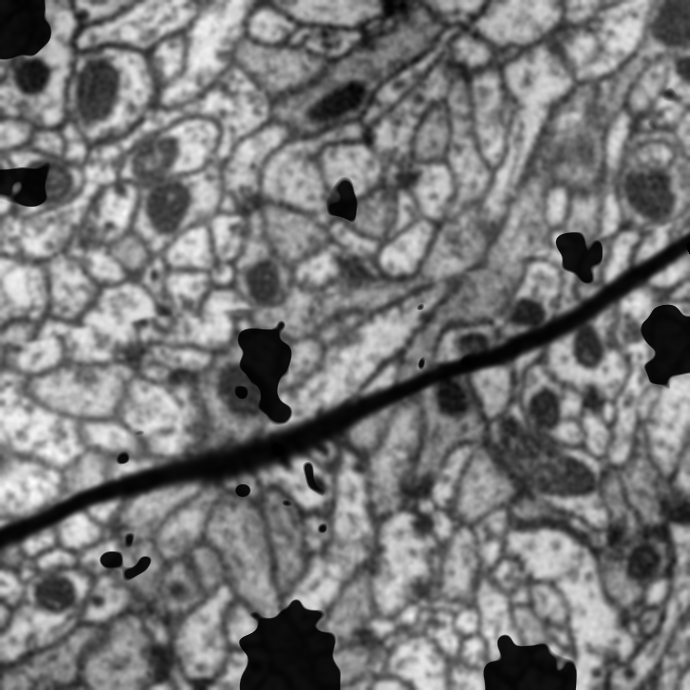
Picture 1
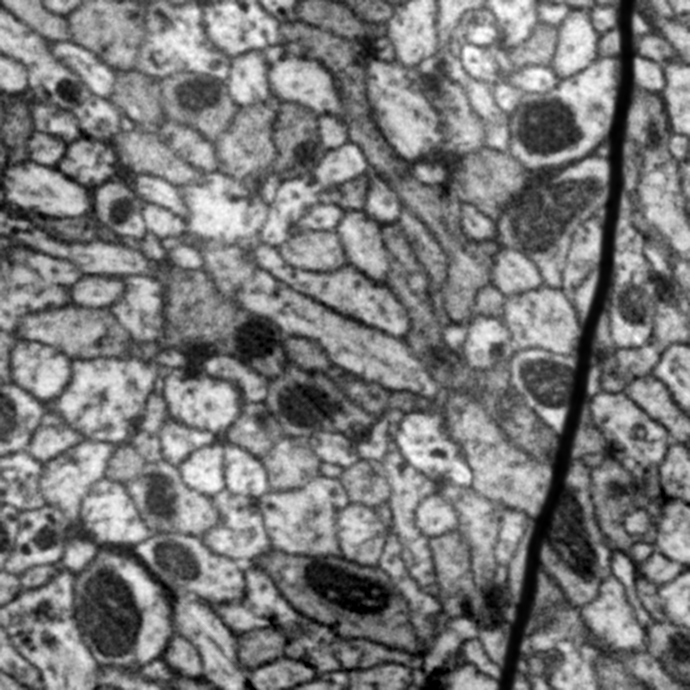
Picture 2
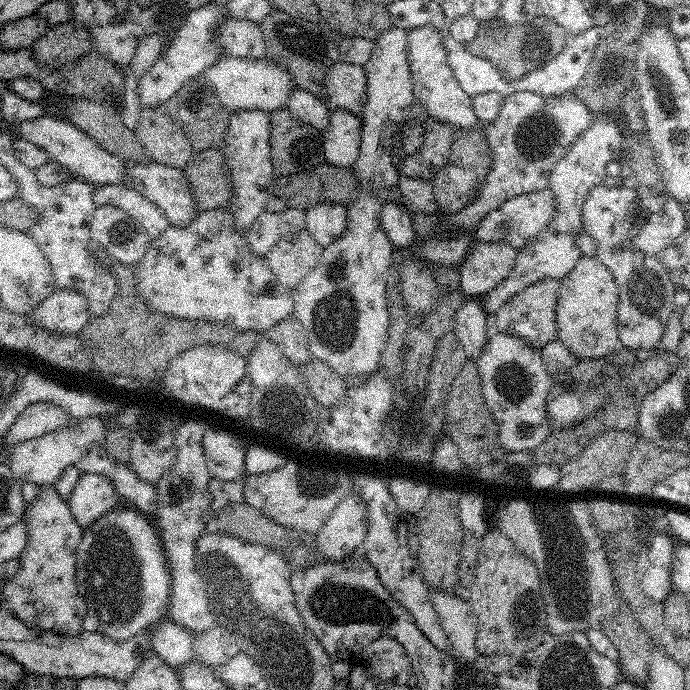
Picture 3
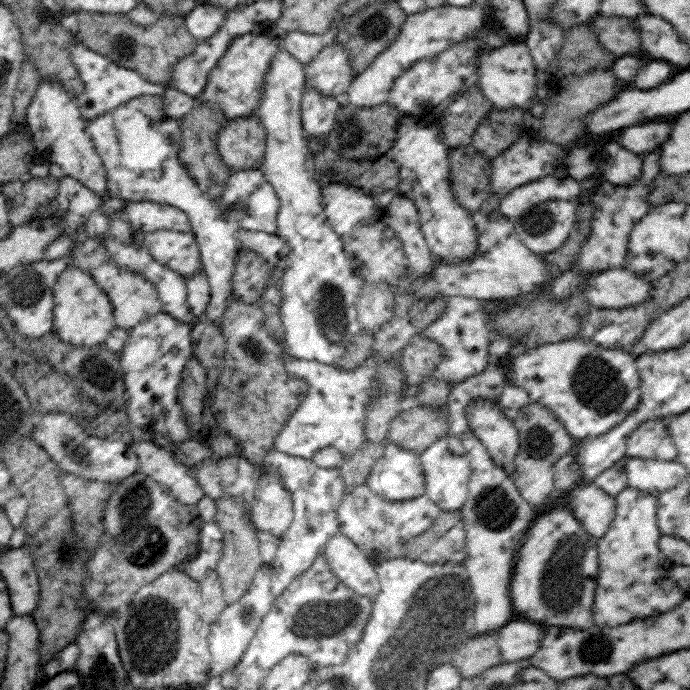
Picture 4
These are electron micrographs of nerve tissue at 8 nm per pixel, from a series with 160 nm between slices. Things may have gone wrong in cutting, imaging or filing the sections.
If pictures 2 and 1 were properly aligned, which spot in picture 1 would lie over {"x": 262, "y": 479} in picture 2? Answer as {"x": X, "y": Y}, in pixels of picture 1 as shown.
{"x": 260, "y": 226}

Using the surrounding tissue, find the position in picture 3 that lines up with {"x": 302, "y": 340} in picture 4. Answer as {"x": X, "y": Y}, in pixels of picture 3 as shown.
{"x": 364, "y": 361}

